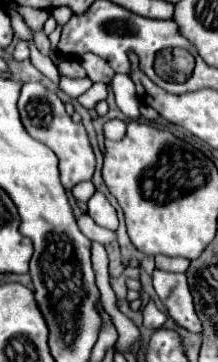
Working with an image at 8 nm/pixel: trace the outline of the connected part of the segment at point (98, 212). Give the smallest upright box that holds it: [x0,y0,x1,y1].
[89,192,119,230]

